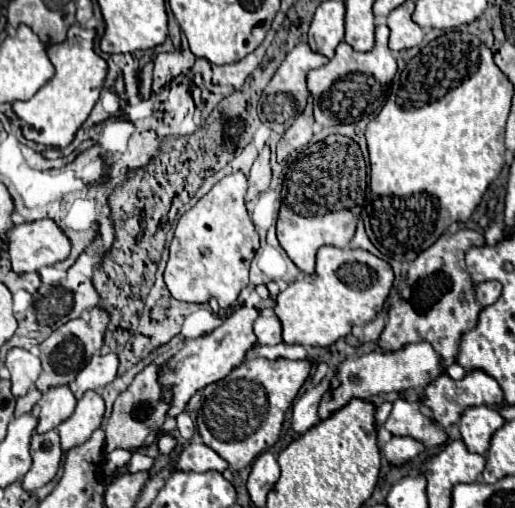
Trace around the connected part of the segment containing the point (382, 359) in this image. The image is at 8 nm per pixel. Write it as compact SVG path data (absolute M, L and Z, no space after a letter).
M429 342L407 344L397 352L371 352L361 358L347 358L339 364L339 374L331 382L331 392L323 396L319 404L319 418L325 420L333 412L349 404L351 398L371 398L381 392L401 392L401 390L423 390L437 374L443 374L441 356Z

